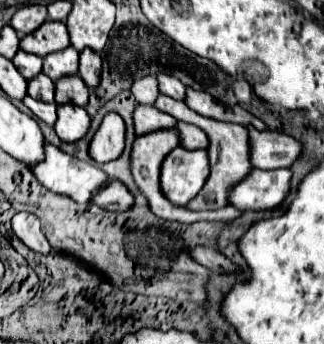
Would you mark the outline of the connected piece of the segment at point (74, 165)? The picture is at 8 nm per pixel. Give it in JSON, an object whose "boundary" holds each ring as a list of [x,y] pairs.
{"boundary":[[[45,143],[45,163],[33,167],[33,173],[45,187],[61,195],[65,193],[77,203],[91,203],[95,193],[111,181],[97,165],[79,161],[51,143]]]}

